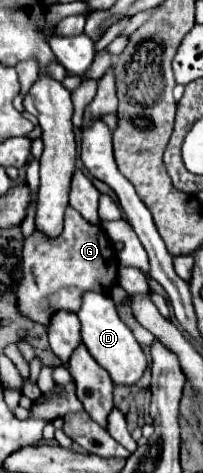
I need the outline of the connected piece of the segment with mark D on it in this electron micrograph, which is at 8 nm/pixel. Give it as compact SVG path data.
M87 291L83 293L83 303L77 317L81 321L81 337L83 337L85 347L95 357L95 361L101 367L105 367L111 379L119 385L133 385L135 381L139 381L143 371L147 369L147 359L141 345L131 335L131 329L119 319L113 299L97 291Z

